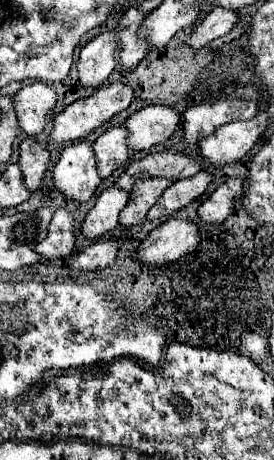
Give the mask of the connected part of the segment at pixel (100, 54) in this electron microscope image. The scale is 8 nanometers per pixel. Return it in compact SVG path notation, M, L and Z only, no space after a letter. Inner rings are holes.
M103 32L93 38L87 46L81 48L77 70L79 82L87 88L101 86L117 66L117 52L121 44L115 38L115 32Z

